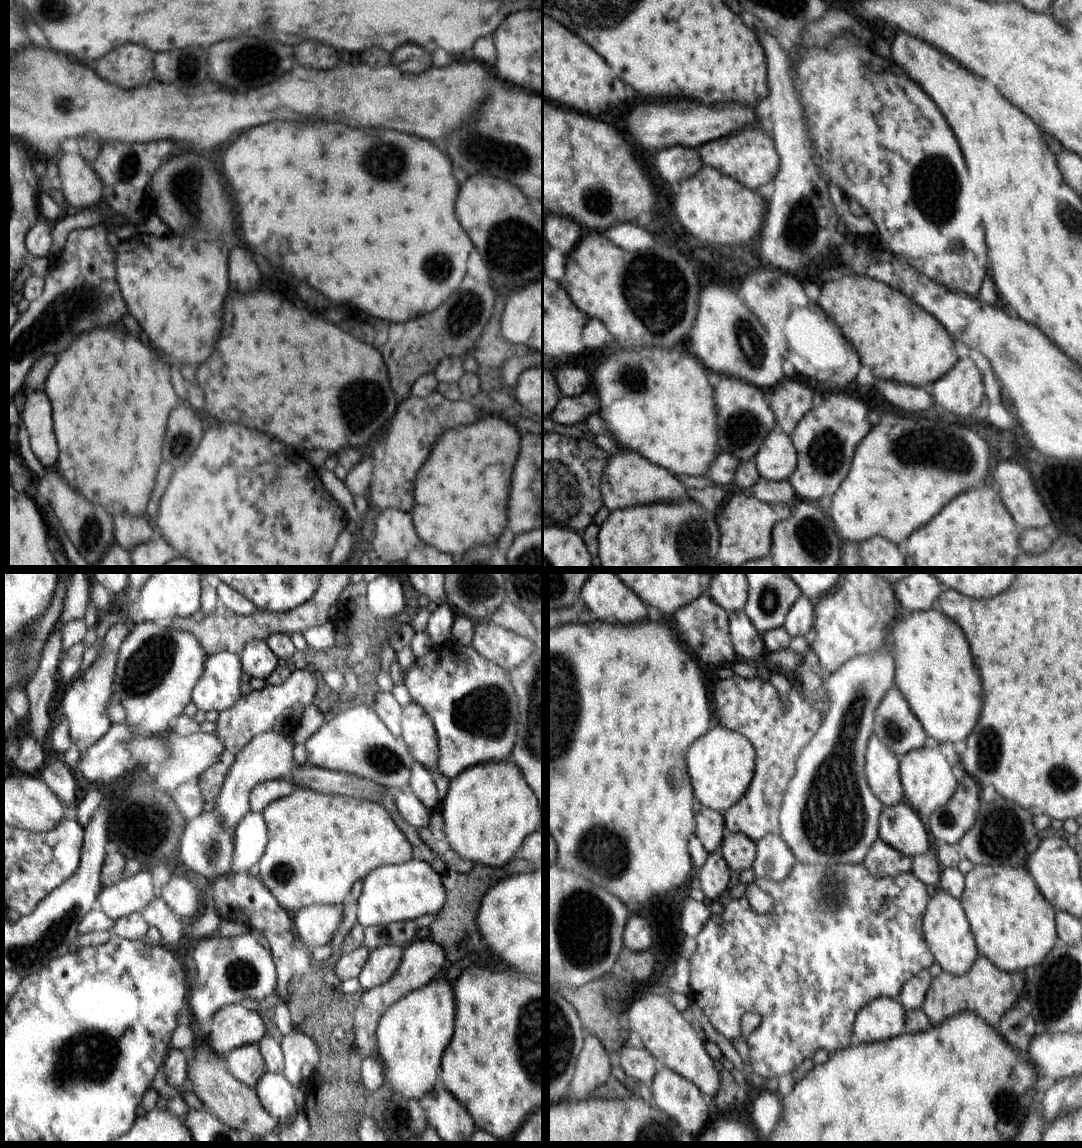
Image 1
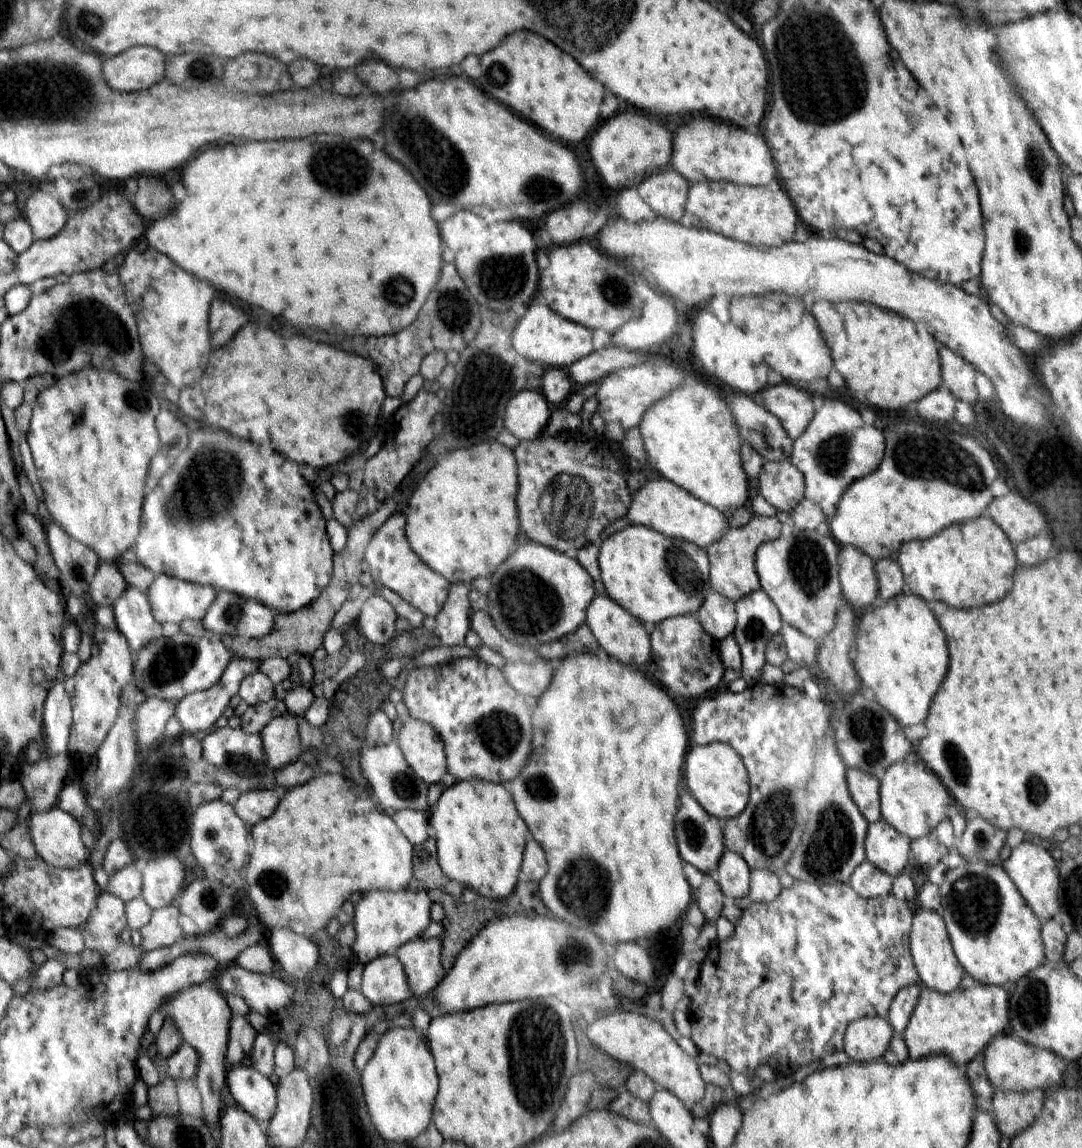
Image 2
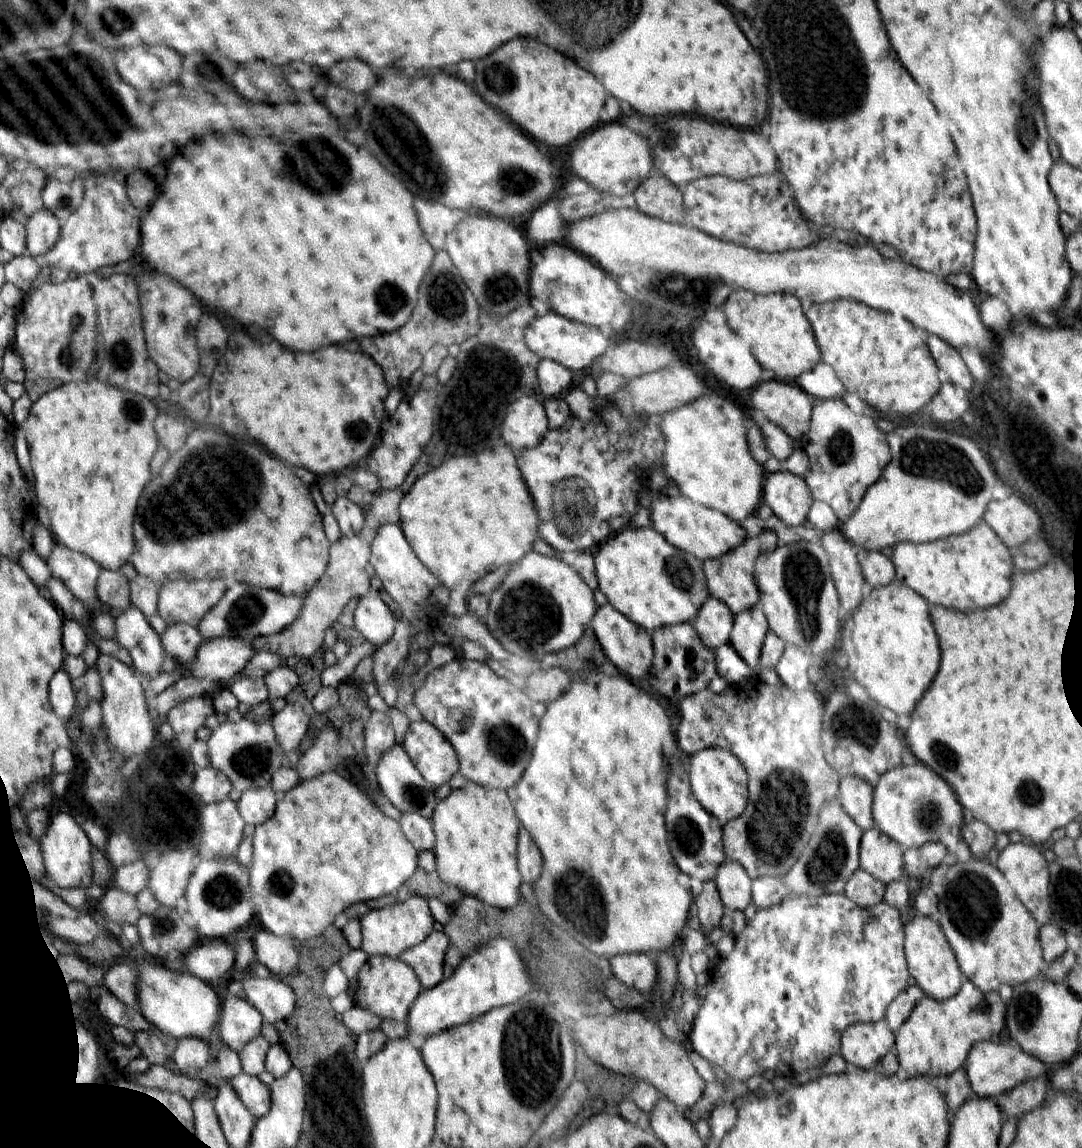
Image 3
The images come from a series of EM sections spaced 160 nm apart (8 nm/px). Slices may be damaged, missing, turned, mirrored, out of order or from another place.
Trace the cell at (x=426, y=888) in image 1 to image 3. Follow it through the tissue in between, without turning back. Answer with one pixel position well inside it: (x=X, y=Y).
(x=388, y=933)

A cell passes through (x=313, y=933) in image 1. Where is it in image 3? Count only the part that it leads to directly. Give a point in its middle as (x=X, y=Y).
(x=280, y=955)

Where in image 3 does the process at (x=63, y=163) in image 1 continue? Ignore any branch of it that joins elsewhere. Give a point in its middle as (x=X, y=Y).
(x=43, y=231)

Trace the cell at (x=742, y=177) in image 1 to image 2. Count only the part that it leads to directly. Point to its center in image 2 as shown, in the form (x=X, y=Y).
(x=705, y=151)

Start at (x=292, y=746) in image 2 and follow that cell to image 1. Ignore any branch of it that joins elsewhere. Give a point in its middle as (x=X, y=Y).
(x=269, y=757)

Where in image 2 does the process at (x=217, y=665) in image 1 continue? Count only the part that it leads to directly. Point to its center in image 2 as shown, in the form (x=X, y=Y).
(x=199, y=712)

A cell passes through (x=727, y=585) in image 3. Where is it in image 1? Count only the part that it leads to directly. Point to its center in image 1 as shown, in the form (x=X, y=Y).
(x=746, y=527)

